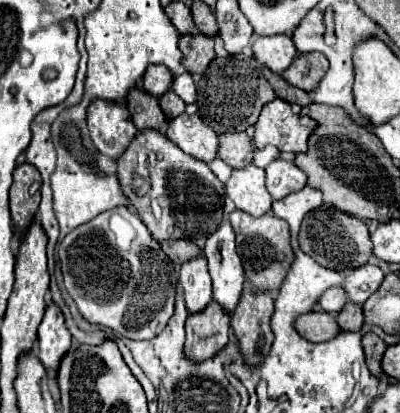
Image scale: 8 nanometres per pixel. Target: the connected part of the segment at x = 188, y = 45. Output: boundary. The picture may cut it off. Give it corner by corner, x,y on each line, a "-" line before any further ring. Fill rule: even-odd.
193,32
193,34
185,34
179,42
179,50
183,52
183,66
187,68
187,72
199,72
203,74
203,70
211,64
211,60
215,58
213,52
213,38

